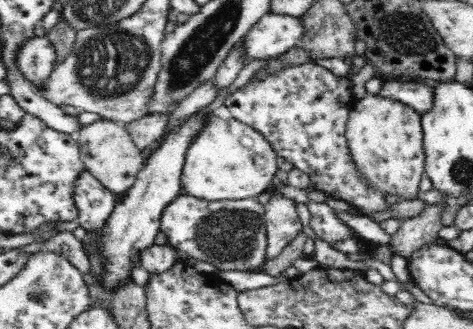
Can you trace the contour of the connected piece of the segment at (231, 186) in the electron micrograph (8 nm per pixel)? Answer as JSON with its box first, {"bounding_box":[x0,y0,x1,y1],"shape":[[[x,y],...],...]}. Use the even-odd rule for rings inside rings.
{"bounding_box":[182,115,279,202],"shape":[[[212,115],[208,119],[206,127],[194,139],[194,143],[186,151],[187,162],[182,171],[182,185],[184,193],[197,199],[204,199],[208,202],[223,202],[224,200],[240,200],[247,198],[258,198],[262,191],[272,191],[272,179],[279,167],[276,163],[277,153],[271,143],[253,127],[230,117],[222,119]]]}

